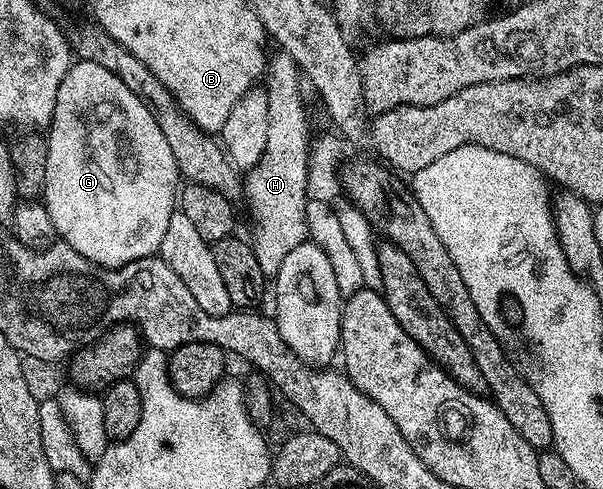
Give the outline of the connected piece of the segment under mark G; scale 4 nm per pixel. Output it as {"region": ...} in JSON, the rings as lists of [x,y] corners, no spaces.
{"region":[[[77,61],[69,68],[59,85],[59,93],[55,97],[55,113],[47,128],[47,169],[45,170],[45,190],[43,202],[47,213],[51,213],[51,225],[55,225],[57,239],[71,245],[75,253],[83,253],[87,261],[100,267],[122,267],[136,259],[147,259],[156,256],[161,249],[163,233],[167,233],[167,221],[171,221],[173,212],[179,203],[179,172],[175,165],[175,156],[171,154],[171,145],[167,145],[167,137],[159,125],[155,125],[155,117],[151,117],[151,109],[115,77],[103,69],[103,65],[95,65],[91,61]]]}

